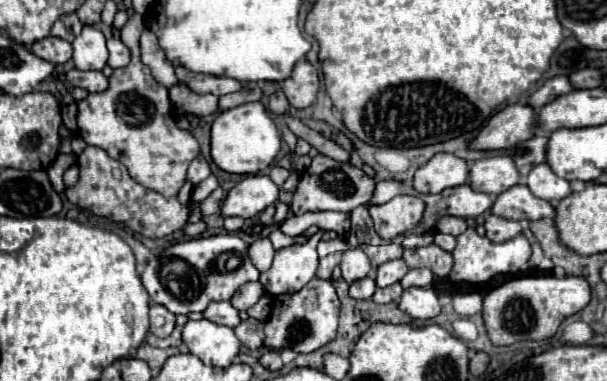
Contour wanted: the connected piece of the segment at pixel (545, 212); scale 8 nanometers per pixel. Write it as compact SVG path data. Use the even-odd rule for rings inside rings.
M516 184L496 196L490 214L502 216L508 220L540 220L540 218L552 218L554 206L546 200L536 198L528 186Z

